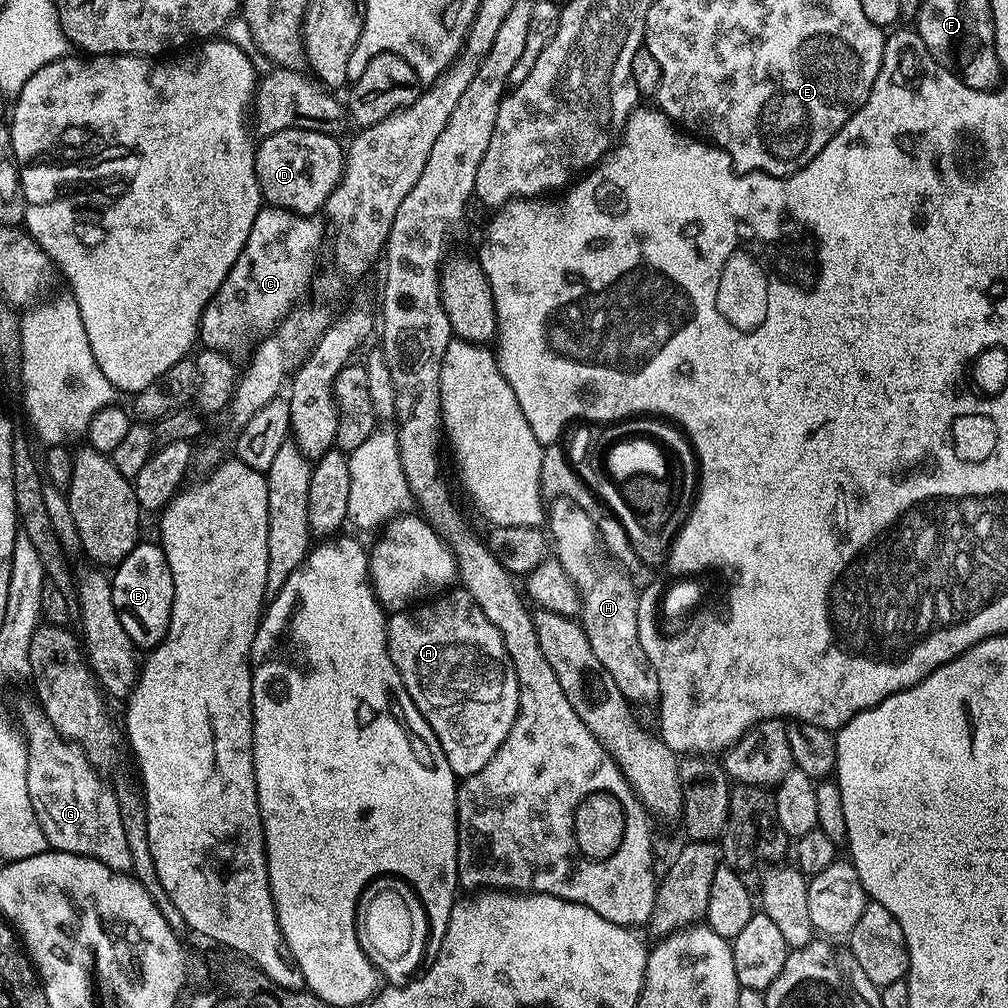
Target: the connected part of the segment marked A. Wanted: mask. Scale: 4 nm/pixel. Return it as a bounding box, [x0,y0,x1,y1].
[388,590,520,778]

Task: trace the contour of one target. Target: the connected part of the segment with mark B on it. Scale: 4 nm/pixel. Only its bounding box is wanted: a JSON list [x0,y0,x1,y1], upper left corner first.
[110,542,174,650]

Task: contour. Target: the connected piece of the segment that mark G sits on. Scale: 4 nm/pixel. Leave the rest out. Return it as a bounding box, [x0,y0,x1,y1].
[20,703,131,873]

